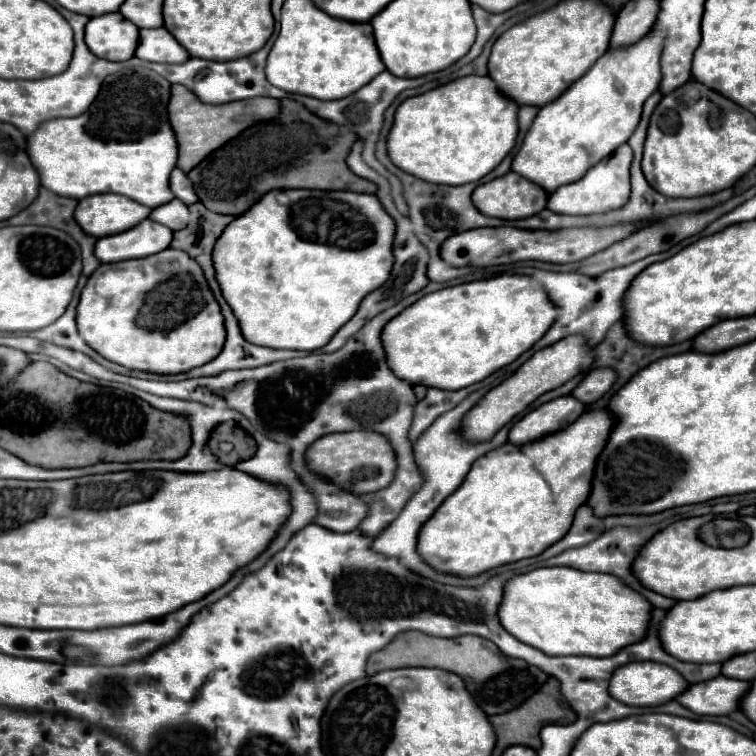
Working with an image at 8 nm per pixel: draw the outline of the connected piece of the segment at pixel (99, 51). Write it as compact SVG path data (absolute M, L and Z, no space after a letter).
M118 11L92 17L86 25L84 41L88 49L102 59L128 61L134 57L138 45L138 27Z

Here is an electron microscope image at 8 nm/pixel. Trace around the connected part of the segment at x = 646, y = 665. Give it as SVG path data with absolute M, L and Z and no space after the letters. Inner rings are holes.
M634 661L634 663L622 665L612 673L612 679L610 679L610 695L614 695L616 701L622 701L626 705L636 705L636 707L662 705L678 697L686 687L688 683L680 673L676 673L668 665L654 663L654 661Z

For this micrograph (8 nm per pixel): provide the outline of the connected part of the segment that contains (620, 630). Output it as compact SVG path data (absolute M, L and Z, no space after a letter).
M540 567L512 577L504 585L504 597L498 605L502 627L518 641L540 649L546 655L590 655L610 657L622 647L638 643L648 627L650 603L640 593L630 591L618 577L604 573L586 573L572 567Z

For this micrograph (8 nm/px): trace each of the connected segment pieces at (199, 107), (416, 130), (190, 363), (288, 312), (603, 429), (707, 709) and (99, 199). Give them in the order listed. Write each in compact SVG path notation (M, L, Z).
M172 85L172 97L170 97L170 123L178 139L178 167L188 173L194 169L206 155L212 151L220 149L226 141L238 137L244 129L258 121L270 121L278 117L280 113L280 101L278 99L266 99L266 97L256 97L256 99L246 99L246 101L232 101L226 105L206 105L190 93L184 85Z
M466 75L424 95L406 99L388 135L390 159L428 183L464 185L490 173L516 145L518 105L506 99L488 75Z
M172 247L144 259L100 265L82 289L76 323L82 339L102 357L130 369L160 375L184 373L212 361L222 351L226 339L226 327L224 317L220 313L220 305L208 287L202 267L188 253L182 253Z
M282 189L282 191L270 191L266 193L254 207L250 207L246 213L238 215L222 233L222 237L214 245L214 269L216 269L216 279L220 283L224 299L232 305L234 315L240 321L242 335L262 347L272 347L272 349L300 349L300 351L314 351L324 347L332 335L346 323L354 313L358 311L358 305L362 299L372 293L374 289L380 289L388 279L390 279L390 269L394 265L394 253L392 253L392 243L394 243L394 229L396 223L388 215L388 211L382 207L378 195L370 193L354 193L354 191L310 191L310 189Z
M600 407L582 413L570 429L560 429L554 437L544 437L544 441L534 441L534 445L522 445L522 449L504 443L482 455L474 461L458 491L450 495L430 517L430 523L422 527L418 535L418 553L422 553L434 569L460 577L474 577L492 567L542 553L568 533L576 509L586 503L590 495L590 477L594 477L594 461L598 461L598 455L606 447L614 425L614 413L608 407Z
M718 675L710 681L690 685L690 689L678 697L678 703L698 715L728 715L738 709L740 699L748 689L748 681Z
M102 193L94 197L84 197L74 213L74 219L86 233L94 237L116 235L132 229L150 215L146 205L138 205L128 197L116 193Z

